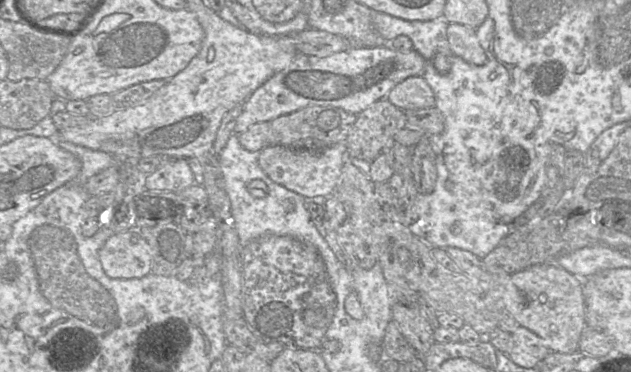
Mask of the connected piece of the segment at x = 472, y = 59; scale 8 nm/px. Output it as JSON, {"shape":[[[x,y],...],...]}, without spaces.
{"shape":[[[449,23],[447,39],[455,56],[477,66],[486,63],[486,53],[479,43],[476,29],[461,24]]]}

